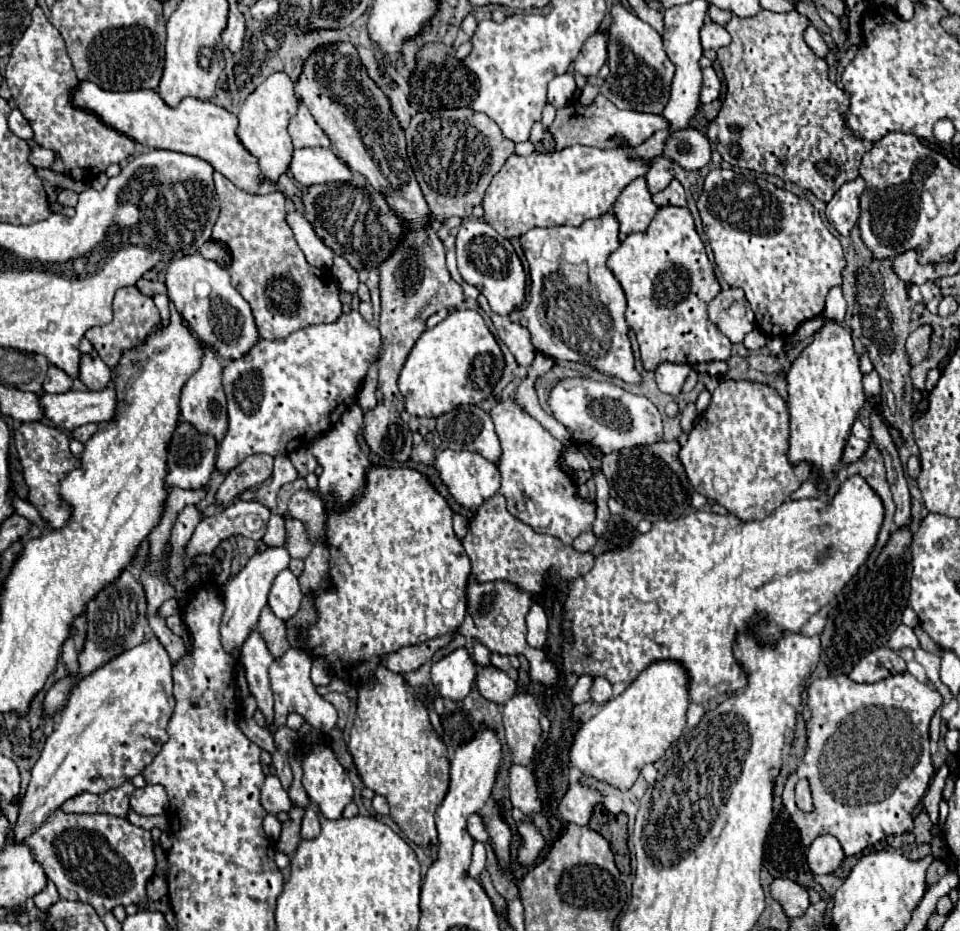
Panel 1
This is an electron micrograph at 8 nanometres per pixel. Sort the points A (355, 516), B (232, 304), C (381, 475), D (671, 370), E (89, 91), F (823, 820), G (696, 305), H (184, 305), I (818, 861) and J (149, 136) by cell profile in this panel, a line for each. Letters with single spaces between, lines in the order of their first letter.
A C
B H
D
E J
F
G
I

